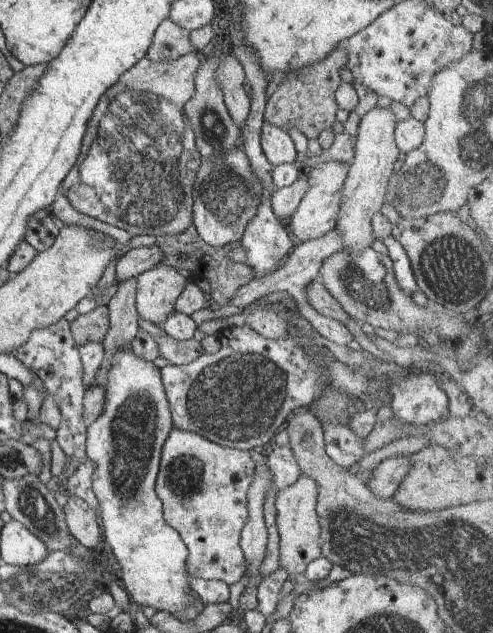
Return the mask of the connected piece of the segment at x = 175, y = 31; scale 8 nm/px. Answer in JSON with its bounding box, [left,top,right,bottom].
[147,17,206,61]

